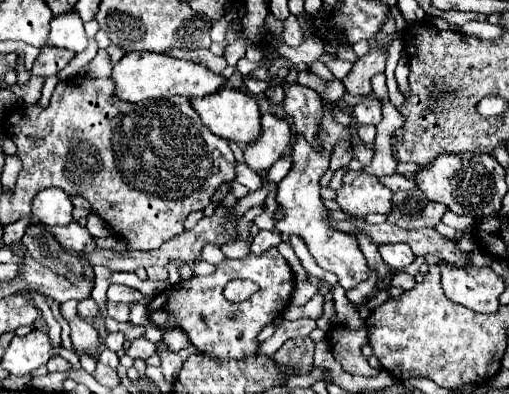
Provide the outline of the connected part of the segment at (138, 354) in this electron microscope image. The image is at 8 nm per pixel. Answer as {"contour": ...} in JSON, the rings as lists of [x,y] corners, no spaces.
{"contour":[[[137,338],[137,340],[131,342],[127,354],[129,354],[133,360],[137,360],[137,358],[139,358],[139,360],[147,360],[149,356],[155,354],[155,350],[157,350],[157,344],[149,342],[147,338]]]}

